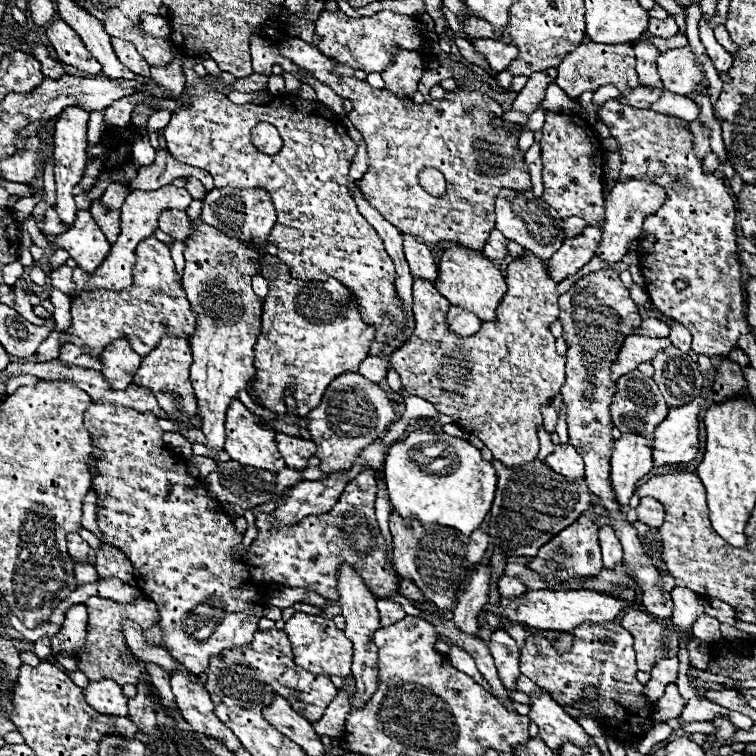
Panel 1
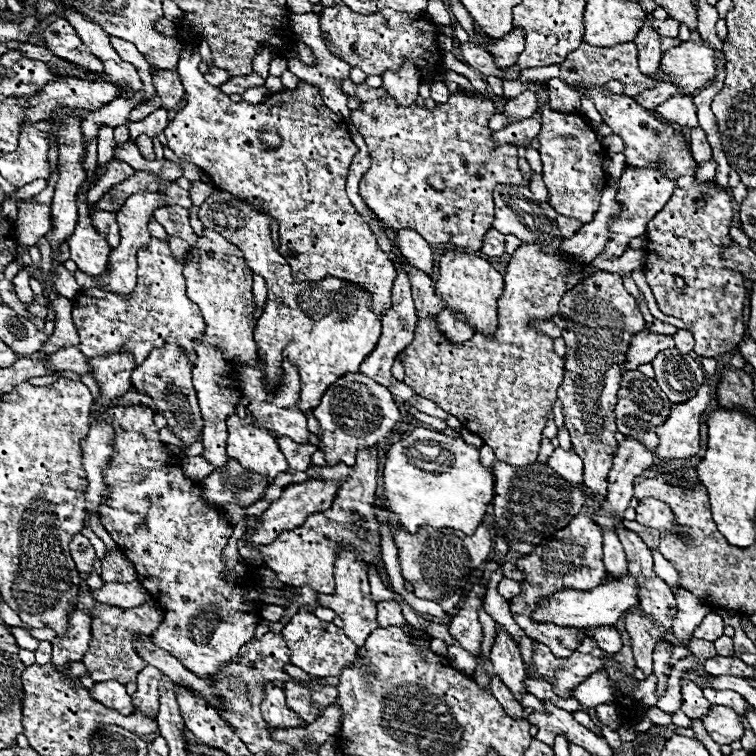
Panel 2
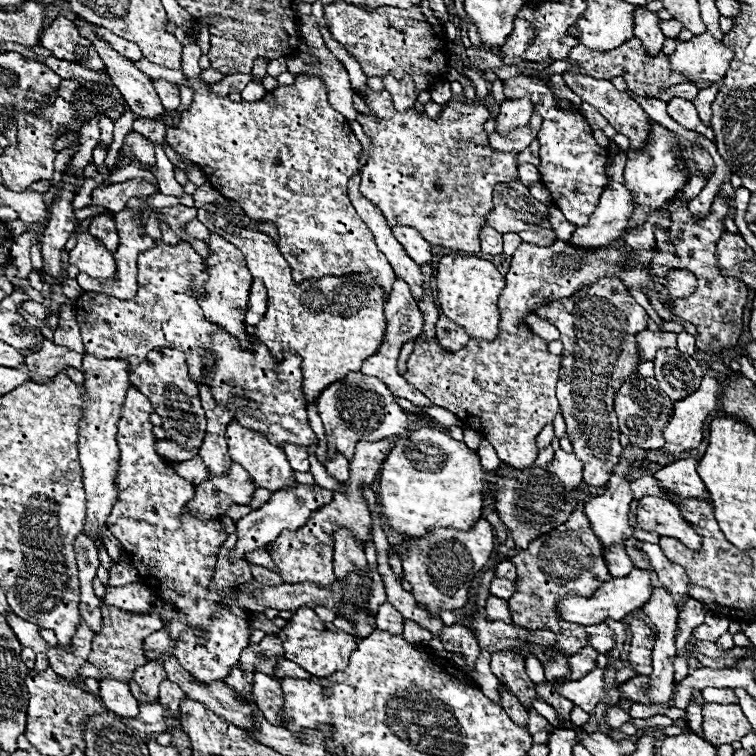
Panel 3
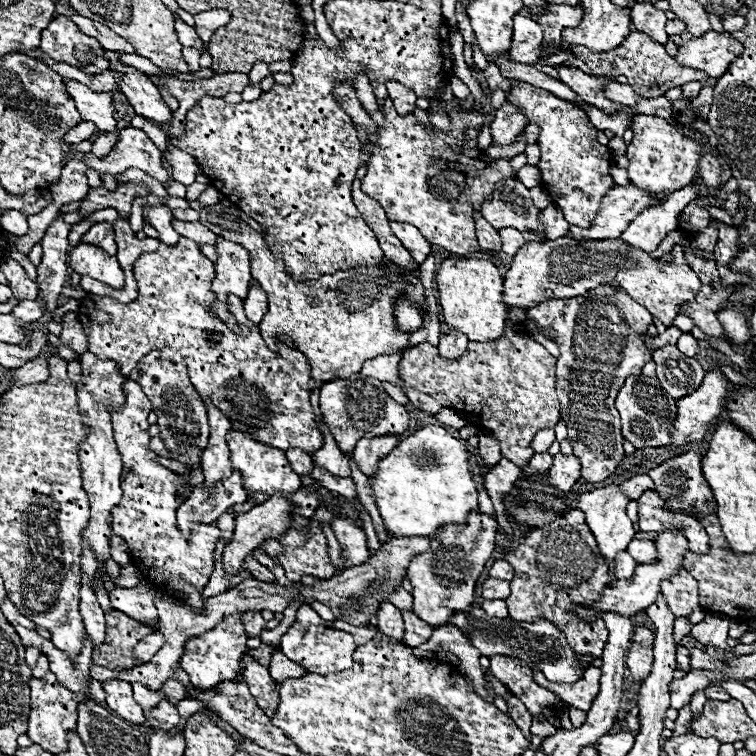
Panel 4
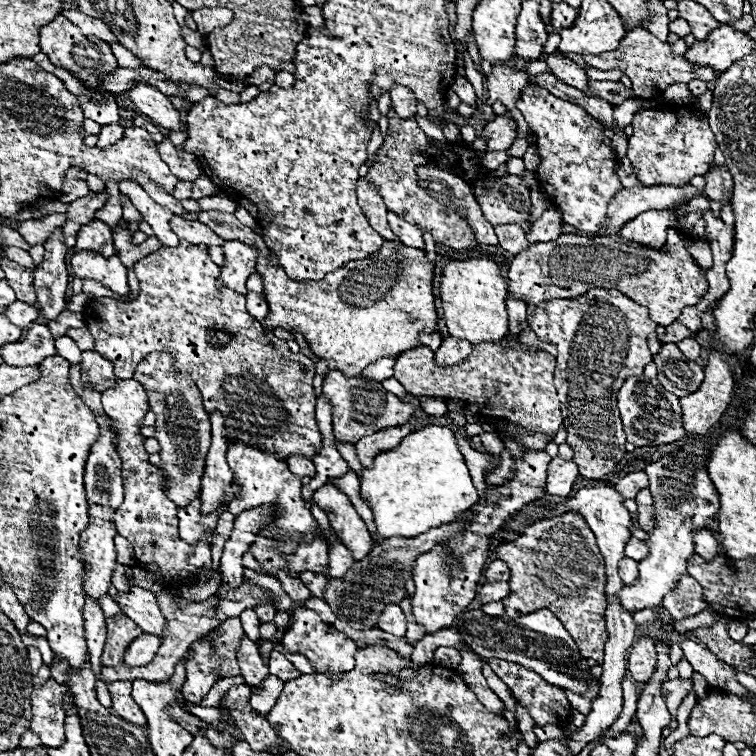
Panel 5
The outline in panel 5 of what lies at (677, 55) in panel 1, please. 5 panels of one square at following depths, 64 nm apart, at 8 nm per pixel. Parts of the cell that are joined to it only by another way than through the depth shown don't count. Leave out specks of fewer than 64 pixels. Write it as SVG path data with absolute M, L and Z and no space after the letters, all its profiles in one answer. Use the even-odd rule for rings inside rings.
M722 24L704 40L696 40L692 46L688 46L684 58L690 64L700 64L720 74L730 68L734 60L740 60L742 56L750 54L752 44L754 40L750 40L744 32L736 32L734 28Z

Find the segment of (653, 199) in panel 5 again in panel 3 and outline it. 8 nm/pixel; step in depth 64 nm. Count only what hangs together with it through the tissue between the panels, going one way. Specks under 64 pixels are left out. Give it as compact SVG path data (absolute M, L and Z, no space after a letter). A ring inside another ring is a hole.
M610 180L600 196L598 208L594 210L590 222L582 228L576 228L574 236L566 242L584 250L604 248L622 234L622 228L630 220L632 210L634 206L630 190L626 190L620 182Z

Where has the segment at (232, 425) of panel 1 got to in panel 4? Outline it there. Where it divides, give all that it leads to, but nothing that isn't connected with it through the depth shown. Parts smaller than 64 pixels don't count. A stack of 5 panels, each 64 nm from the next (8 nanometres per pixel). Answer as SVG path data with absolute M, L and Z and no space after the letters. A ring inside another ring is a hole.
M238 430L228 432L228 446L230 446L230 454L232 454L230 456L232 468L238 468L242 472L244 486L250 492L250 498L256 492L264 492L266 496L272 496L274 492L282 492L284 496L290 496L292 492L296 492L302 486L300 476L296 472L292 472L286 456L284 456L284 450L260 444L250 434L238 432Z

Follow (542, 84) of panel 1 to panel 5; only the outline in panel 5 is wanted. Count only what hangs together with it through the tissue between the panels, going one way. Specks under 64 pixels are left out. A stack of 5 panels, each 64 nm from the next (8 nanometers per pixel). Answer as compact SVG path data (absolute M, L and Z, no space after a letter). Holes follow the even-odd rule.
M510 112L496 116L484 126L484 138L488 138L488 150L508 150L516 138L516 120Z

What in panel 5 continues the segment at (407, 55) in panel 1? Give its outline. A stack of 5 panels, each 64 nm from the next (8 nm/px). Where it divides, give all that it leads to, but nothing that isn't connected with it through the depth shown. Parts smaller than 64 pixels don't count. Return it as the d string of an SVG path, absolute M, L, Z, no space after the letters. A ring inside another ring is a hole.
M394 84L390 88L390 96L392 96L392 108L400 118L410 118L416 114L416 98L406 86Z

